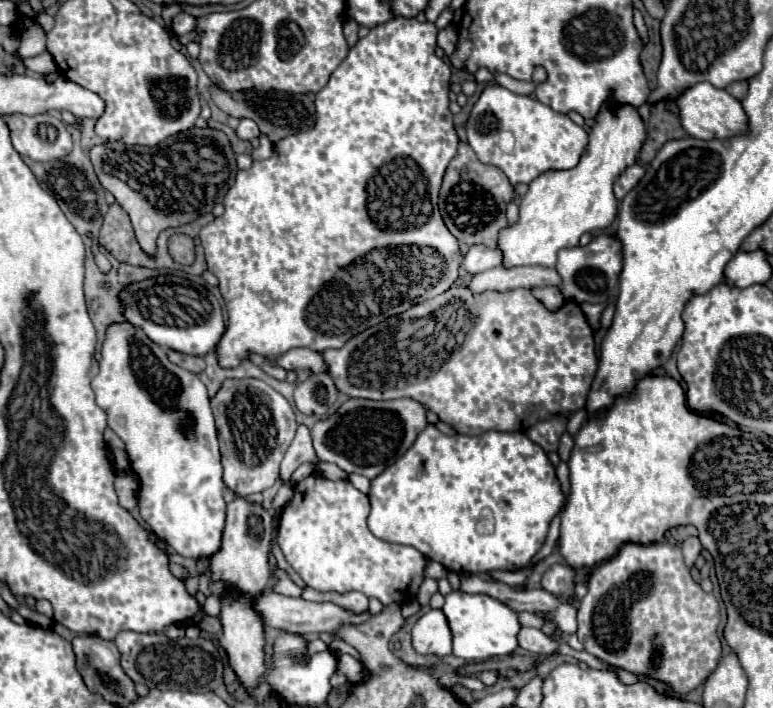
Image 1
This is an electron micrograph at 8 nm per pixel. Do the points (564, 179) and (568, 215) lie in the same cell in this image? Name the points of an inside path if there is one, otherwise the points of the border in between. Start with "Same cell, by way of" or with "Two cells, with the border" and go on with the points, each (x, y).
Same cell, by way of (571, 192)

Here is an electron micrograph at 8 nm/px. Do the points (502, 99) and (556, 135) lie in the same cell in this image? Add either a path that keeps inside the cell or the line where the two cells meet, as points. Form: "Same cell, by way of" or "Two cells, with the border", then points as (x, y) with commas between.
Same cell, by way of (520, 117), (537, 127)

